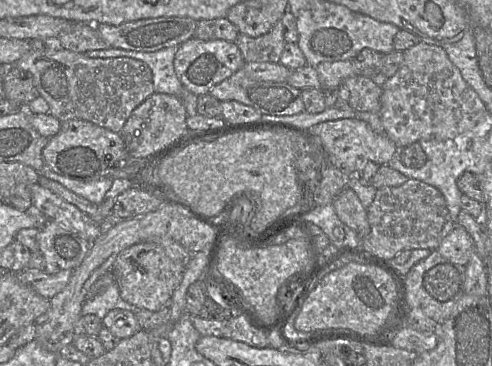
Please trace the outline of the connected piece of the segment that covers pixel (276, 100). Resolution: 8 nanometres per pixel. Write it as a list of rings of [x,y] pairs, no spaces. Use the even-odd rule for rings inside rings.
[[[240,68],[208,94],[220,102],[237,101],[251,106],[262,115],[294,115],[305,111],[301,91],[287,82],[253,80]]]

